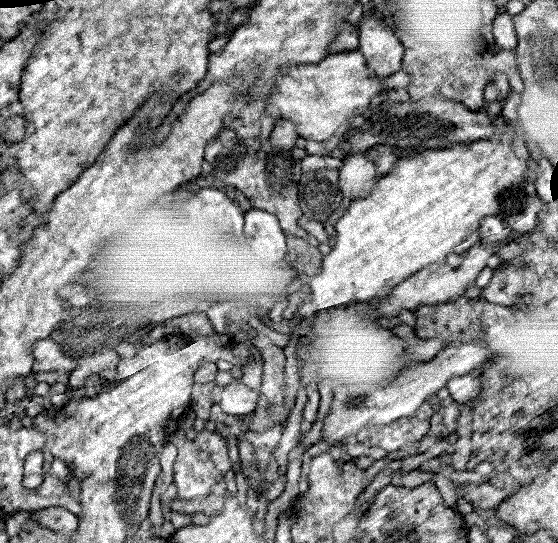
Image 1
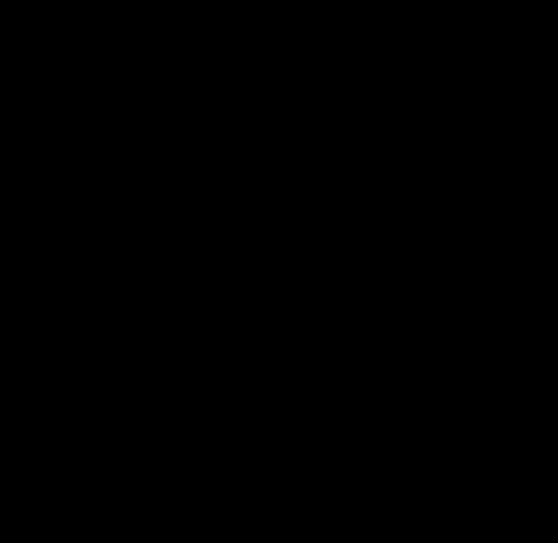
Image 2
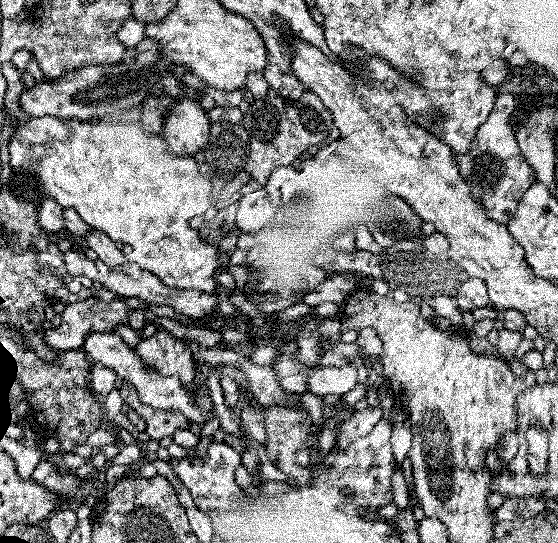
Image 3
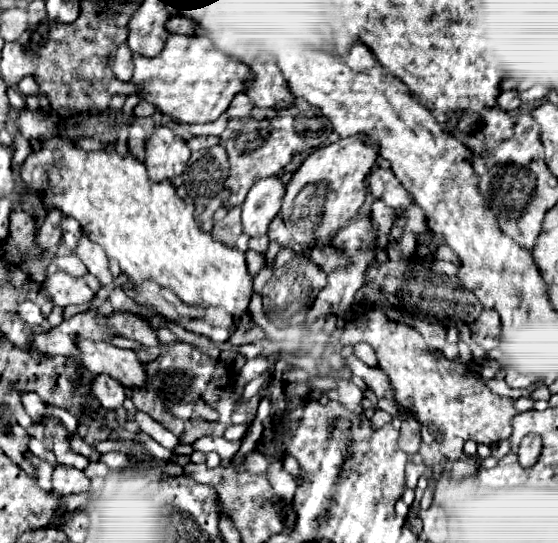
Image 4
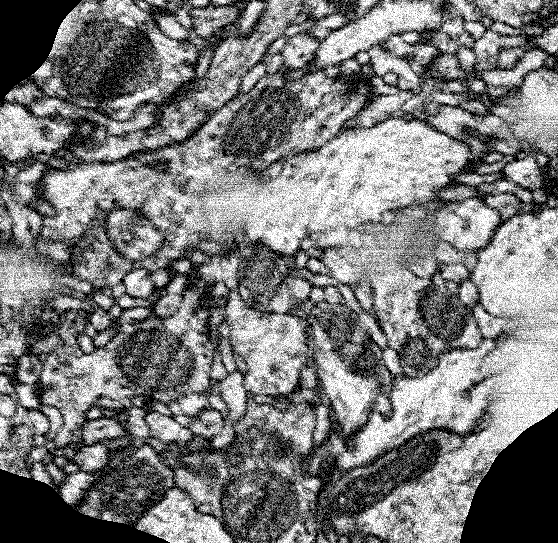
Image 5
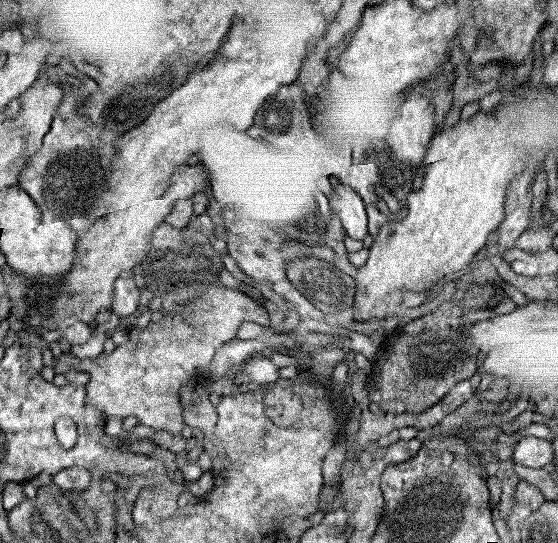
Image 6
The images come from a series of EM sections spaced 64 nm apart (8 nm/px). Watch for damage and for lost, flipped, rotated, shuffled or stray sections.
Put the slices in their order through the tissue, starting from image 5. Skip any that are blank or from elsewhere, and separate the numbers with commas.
5, 6, 4, 3, 1

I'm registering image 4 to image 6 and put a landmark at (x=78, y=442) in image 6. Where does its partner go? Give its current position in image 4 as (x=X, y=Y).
(x=515, y=460)

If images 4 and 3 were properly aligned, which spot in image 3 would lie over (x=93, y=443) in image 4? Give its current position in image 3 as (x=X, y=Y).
(x=80, y=434)

